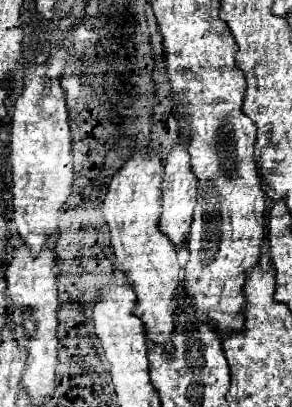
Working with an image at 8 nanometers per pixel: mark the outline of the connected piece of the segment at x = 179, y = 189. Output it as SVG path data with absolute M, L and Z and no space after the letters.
M185 137L179 139L179 143L173 147L173 151L169 153L167 161L165 161L165 175L163 175L163 183L161 183L161 215L157 221L157 227L161 229L161 233L165 233L169 237L169 241L173 243L173 247L183 247L185 241L189 239L189 227L193 221L193 209L195 209L195 201L197 201L197 183L195 183L195 175L189 167L189 153L185 147Z

